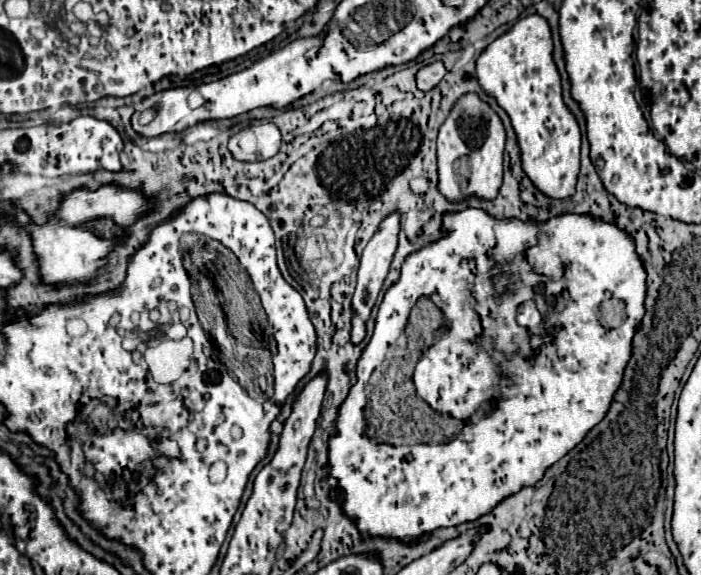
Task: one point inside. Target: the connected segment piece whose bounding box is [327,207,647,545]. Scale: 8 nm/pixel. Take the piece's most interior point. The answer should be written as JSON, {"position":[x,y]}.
{"position":[405,493]}

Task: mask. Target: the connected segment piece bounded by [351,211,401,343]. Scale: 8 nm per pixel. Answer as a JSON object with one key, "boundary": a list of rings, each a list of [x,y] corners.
{"boundary":[[[391,211],[381,223],[379,223],[379,229],[375,231],[375,235],[371,237],[371,241],[367,243],[363,255],[361,255],[361,265],[359,265],[359,273],[357,273],[357,289],[355,289],[355,295],[353,295],[353,311],[355,311],[355,317],[353,317],[353,331],[351,331],[351,341],[353,343],[359,343],[363,337],[365,337],[365,321],[375,305],[375,299],[383,287],[383,281],[387,277],[387,271],[389,271],[389,265],[393,261],[393,255],[395,255],[395,249],[397,249],[397,235],[399,235],[399,225],[401,223],[401,215],[399,211]]]}

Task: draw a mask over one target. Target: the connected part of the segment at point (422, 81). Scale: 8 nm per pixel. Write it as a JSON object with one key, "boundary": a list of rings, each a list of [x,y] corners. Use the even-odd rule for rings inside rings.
{"boundary":[[[433,61],[433,63],[429,63],[417,71],[417,87],[421,91],[429,91],[443,79],[445,73],[447,73],[445,65],[441,61]]]}

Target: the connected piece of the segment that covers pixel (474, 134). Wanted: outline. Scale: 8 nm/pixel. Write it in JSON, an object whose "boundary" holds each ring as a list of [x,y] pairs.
{"boundary":[[[465,93],[455,101],[449,117],[439,129],[437,159],[439,159],[439,191],[449,201],[461,201],[475,193],[483,199],[495,199],[503,179],[503,151],[507,133],[501,117],[479,99],[477,93]]]}

